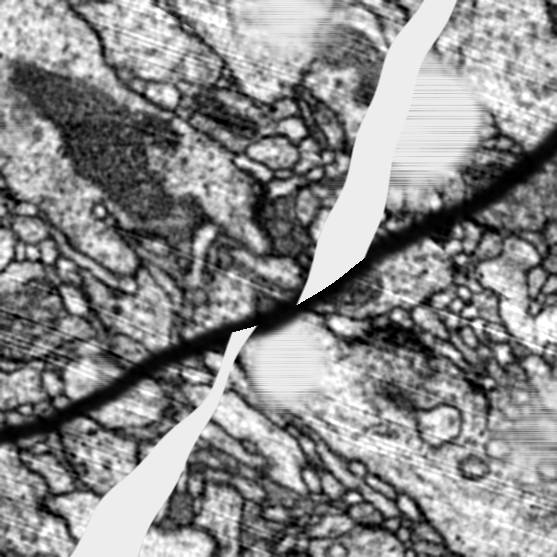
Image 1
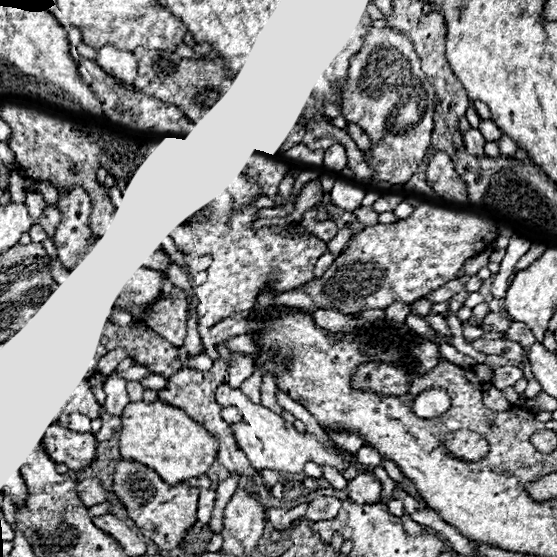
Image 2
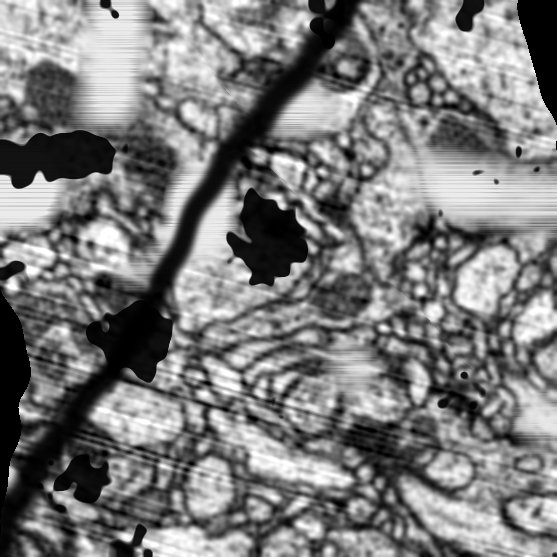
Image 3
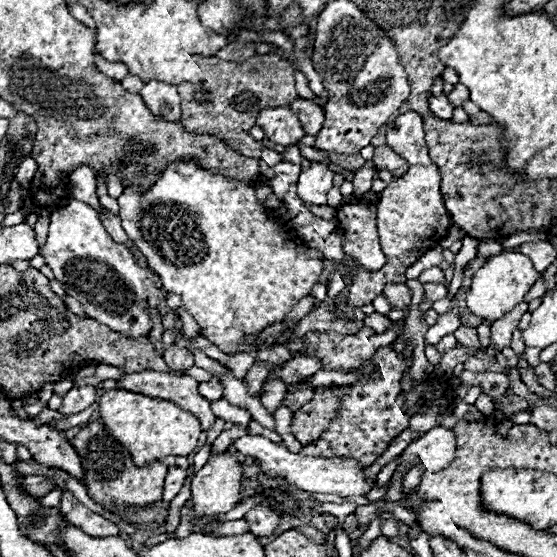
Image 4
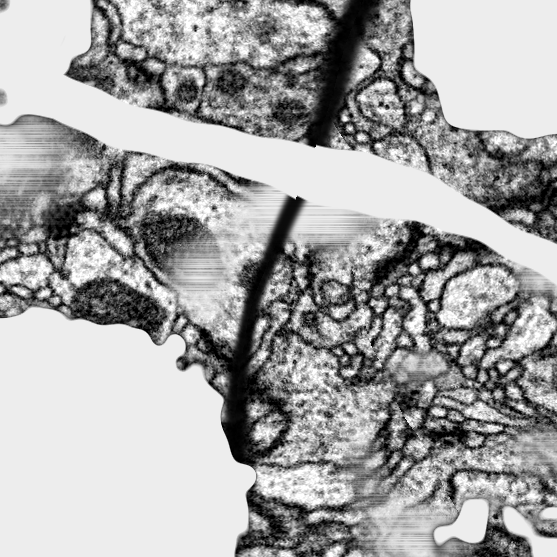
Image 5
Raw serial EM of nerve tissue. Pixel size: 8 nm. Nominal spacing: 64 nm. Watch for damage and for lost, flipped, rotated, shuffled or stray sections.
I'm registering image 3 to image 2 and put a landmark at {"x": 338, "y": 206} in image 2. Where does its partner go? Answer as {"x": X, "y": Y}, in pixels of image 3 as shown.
{"x": 312, "y": 220}

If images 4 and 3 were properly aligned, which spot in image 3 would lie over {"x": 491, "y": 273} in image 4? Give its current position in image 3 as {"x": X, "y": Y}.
{"x": 475, "y": 266}

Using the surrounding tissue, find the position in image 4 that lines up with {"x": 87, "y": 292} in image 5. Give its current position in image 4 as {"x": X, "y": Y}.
{"x": 72, "y": 264}

